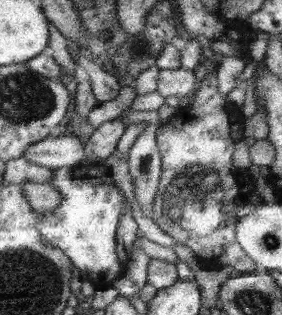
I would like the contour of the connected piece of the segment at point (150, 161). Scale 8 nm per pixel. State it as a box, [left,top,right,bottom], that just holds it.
[128,123,163,208]

